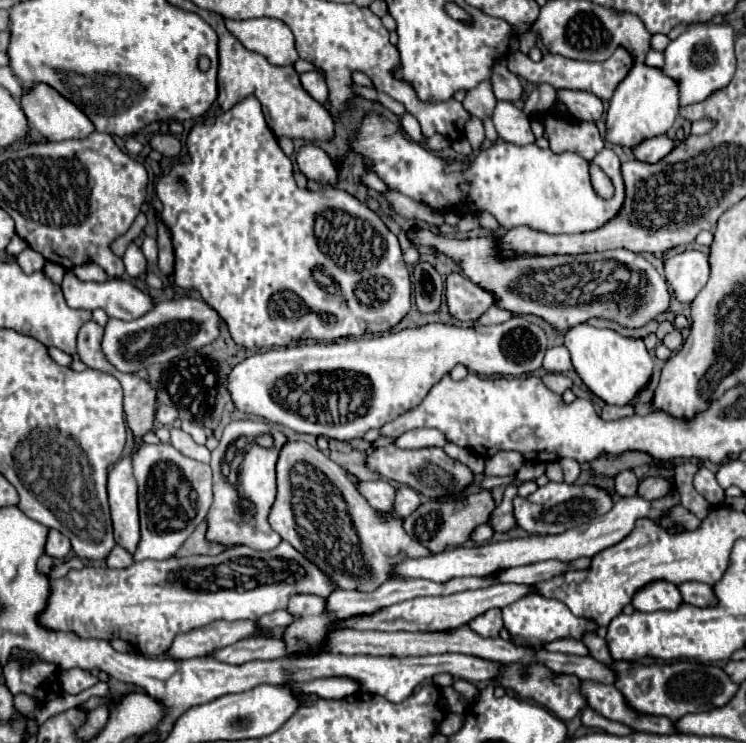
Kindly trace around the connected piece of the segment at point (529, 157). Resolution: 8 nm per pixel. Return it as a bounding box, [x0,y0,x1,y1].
[354,115,624,233]

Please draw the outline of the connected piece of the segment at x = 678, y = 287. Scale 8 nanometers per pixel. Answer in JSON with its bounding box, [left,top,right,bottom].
[664,249,708,301]

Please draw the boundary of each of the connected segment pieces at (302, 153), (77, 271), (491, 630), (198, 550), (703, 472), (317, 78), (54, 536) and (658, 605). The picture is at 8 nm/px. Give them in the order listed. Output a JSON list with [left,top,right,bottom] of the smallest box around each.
[[296,145,338,185],[70,263,108,281],[468,609,504,637],[176,521,224,557],[694,467,724,507],[300,71,328,103],[46,529,70,559],[632,581,684,611]]

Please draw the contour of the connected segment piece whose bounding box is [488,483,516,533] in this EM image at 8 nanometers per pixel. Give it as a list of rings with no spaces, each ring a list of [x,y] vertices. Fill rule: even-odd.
[[[508,485],[506,487],[506,495],[502,499],[502,503],[492,511],[488,523],[496,533],[504,533],[508,529],[512,529],[516,525],[514,521],[514,513],[512,513],[512,497],[516,495],[516,485]]]

